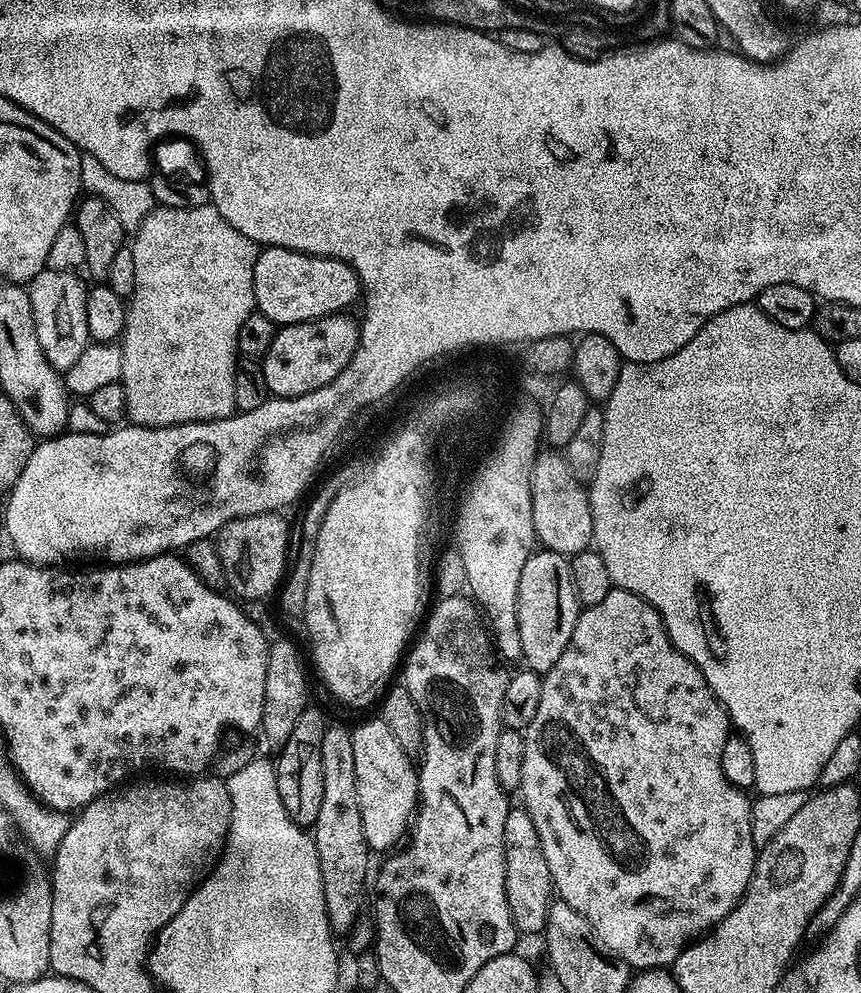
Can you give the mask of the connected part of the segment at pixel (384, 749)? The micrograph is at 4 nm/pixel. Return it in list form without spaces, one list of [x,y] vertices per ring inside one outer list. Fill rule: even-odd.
[[[364,720],[357,728],[353,727],[351,733],[354,742],[354,782],[358,790],[362,830],[373,853],[387,853],[409,835],[410,825],[418,811],[418,768],[413,757],[408,756],[402,746],[398,746],[398,738],[394,738],[394,733],[384,720]],[[400,839],[402,840],[399,842]]]

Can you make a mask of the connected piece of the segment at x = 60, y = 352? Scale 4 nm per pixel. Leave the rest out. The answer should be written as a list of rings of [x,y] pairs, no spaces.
[[[45,267],[43,272],[27,285],[30,306],[34,310],[34,330],[38,330],[38,342],[42,346],[42,354],[59,373],[82,355],[90,343],[88,327],[86,326],[86,298],[88,288],[79,280],[75,271],[63,272]]]

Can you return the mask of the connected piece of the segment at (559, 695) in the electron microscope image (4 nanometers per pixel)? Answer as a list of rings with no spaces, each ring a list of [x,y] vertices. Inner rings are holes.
[[[613,586],[602,602],[589,604],[576,619],[574,634],[562,650],[562,658],[542,676],[542,699],[534,713],[530,726],[523,730],[522,782],[518,789],[522,806],[534,821],[538,830],[538,842],[542,842],[542,854],[546,854],[546,866],[550,866],[550,878],[555,895],[569,904],[586,922],[600,941],[600,947],[625,960],[632,970],[664,970],[682,954],[689,944],[712,931],[726,914],[736,909],[736,904],[748,889],[752,871],[756,865],[758,848],[751,837],[751,799],[745,789],[735,788],[722,774],[722,746],[730,734],[728,712],[720,699],[710,690],[702,670],[682,654],[670,642],[664,628],[664,619],[638,594]]]

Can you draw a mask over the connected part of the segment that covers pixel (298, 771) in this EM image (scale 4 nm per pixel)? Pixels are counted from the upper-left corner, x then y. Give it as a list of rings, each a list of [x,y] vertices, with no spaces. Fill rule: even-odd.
[[[315,706],[305,708],[294,730],[290,730],[290,738],[279,749],[280,757],[274,760],[282,806],[286,806],[286,814],[290,814],[292,821],[305,830],[315,825],[322,806],[322,738],[325,727],[324,716]]]

